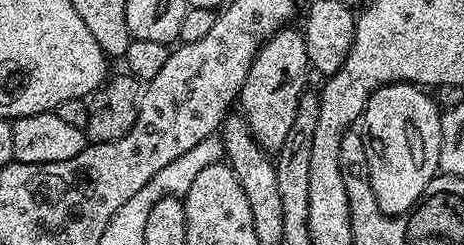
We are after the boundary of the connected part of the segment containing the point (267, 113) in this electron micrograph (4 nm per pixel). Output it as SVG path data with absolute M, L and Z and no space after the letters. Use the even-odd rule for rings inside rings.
M293 29L277 31L259 47L239 95L240 113L247 120L257 143L270 152L283 148L287 132L294 123L300 96L307 90L305 81L311 75L305 35L300 29Z

